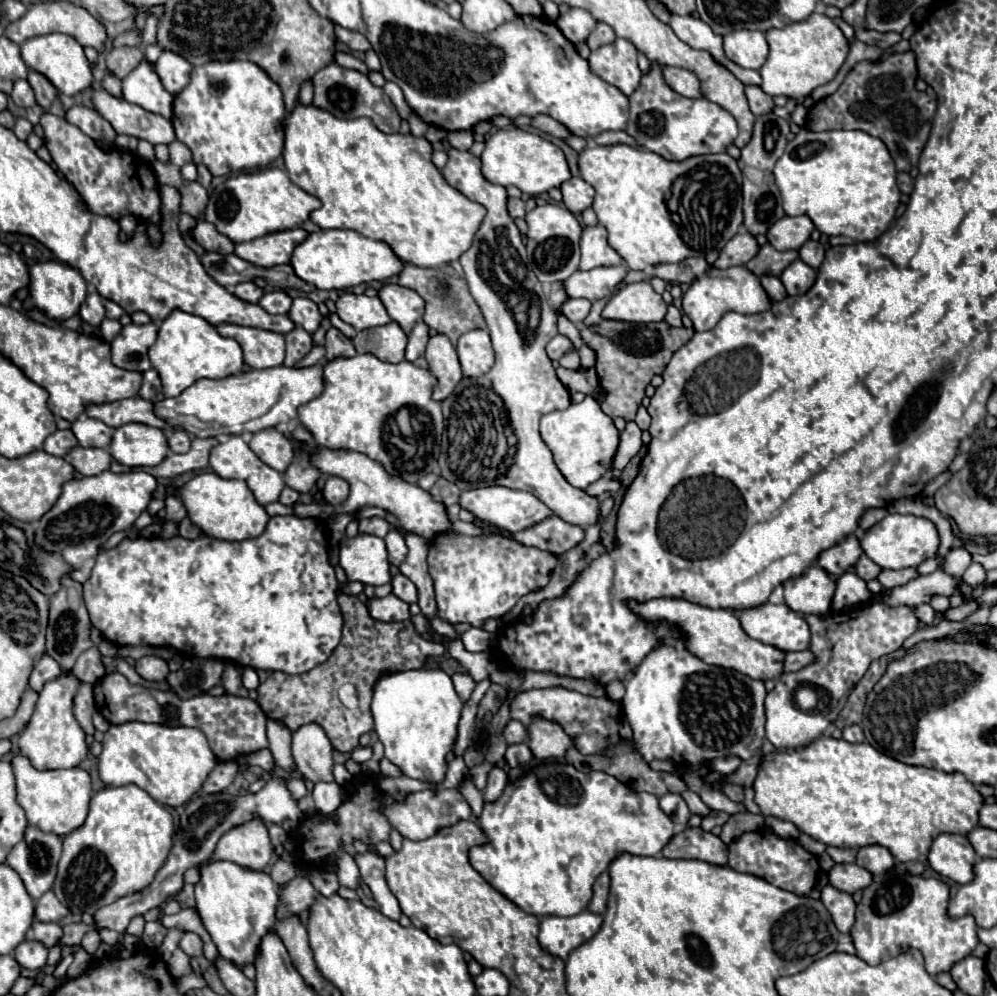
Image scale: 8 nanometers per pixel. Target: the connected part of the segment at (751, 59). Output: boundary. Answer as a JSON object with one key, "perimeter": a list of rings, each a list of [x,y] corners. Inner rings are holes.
{"perimeter":[[[735,30],[723,36],[723,50],[727,60],[739,64],[741,68],[759,70],[767,60],[767,40],[763,32],[755,30]]]}

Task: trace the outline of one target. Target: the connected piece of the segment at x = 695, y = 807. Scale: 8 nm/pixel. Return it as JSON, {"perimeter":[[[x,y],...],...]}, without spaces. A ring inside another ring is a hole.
{"perimeter":[[[686,790],[682,794],[683,799],[688,804],[691,814],[696,814],[702,818],[710,813],[709,807],[701,800],[701,798],[694,792]]]}

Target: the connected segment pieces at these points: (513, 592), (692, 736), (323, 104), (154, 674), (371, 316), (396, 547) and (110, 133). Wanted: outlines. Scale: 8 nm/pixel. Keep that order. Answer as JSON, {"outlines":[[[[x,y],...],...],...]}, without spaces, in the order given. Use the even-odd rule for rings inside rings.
{"outlines":[[[[455,534],[455,538],[439,538],[439,542],[429,544],[427,564],[429,564],[429,574],[435,586],[439,618],[451,624],[467,622],[471,626],[483,626],[491,618],[505,616],[517,604],[521,596],[529,594],[535,588],[543,588],[549,582],[549,572],[557,564],[557,556],[547,554],[533,546],[523,546],[519,542],[493,536],[493,534],[489,534],[487,538],[471,538],[471,536]]],[[[659,644],[631,670],[621,706],[647,762],[661,758],[689,766],[729,754],[741,760],[751,758],[765,736],[765,694],[761,680],[709,666],[683,646]]],[[[335,62],[327,64],[325,68],[321,68],[315,76],[313,76],[313,86],[315,86],[315,96],[313,96],[313,104],[319,106],[319,108],[325,108],[329,110],[331,114],[335,114],[337,118],[361,118],[361,116],[367,116],[375,122],[375,126],[385,132],[385,134],[393,134],[393,132],[399,132],[399,114],[395,110],[395,106],[391,104],[391,100],[387,98],[387,94],[383,92],[383,88],[377,88],[369,82],[367,74],[361,74],[357,70],[349,70],[349,68],[343,68]],[[377,104],[385,104],[389,108],[389,116],[379,116],[375,106]]],[[[143,656],[135,660],[135,670],[145,678],[145,680],[165,680],[169,674],[169,666],[163,658],[157,656]]],[[[345,292],[335,302],[337,314],[343,322],[351,324],[355,330],[367,330],[373,326],[389,324],[391,318],[383,306],[383,302],[377,296],[357,296],[353,292]]],[[[393,526],[385,536],[385,544],[387,544],[387,550],[389,550],[389,562],[399,566],[407,556],[407,544],[405,544],[403,532]]],[[[73,106],[67,110],[65,120],[77,126],[79,130],[83,130],[83,134],[87,134],[89,138],[105,140],[105,142],[113,142],[117,138],[117,132],[113,130],[113,126],[105,118],[101,118],[93,108]]]]}

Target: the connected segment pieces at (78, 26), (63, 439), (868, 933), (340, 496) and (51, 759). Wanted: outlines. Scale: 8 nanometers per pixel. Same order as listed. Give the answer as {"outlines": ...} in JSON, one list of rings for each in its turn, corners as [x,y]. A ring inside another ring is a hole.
{"outlines":[[[[39,2],[39,4],[31,4],[23,18],[19,18],[17,22],[7,24],[7,28],[5,28],[5,36],[9,40],[13,40],[15,44],[23,44],[27,38],[45,36],[45,34],[53,34],[53,32],[69,34],[81,46],[93,46],[97,52],[103,50],[103,42],[107,38],[107,34],[103,30],[103,24],[97,22],[97,18],[93,18],[91,14],[87,14],[87,10],[83,10],[79,6],[71,6],[71,2]]],[[[57,430],[55,434],[51,434],[45,444],[43,444],[43,450],[47,454],[53,454],[53,456],[65,456],[71,448],[77,446],[77,438],[71,430]]],[[[895,874],[885,882],[873,882],[863,890],[863,898],[857,904],[855,924],[851,928],[857,956],[867,964],[877,966],[909,948],[915,948],[923,954],[925,970],[931,976],[949,972],[953,964],[973,952],[979,938],[977,924],[971,916],[947,918],[947,902],[949,888],[939,878]]],[[[325,478],[323,496],[325,496],[327,502],[333,504],[333,506],[343,504],[343,502],[347,500],[347,482],[343,482],[341,478]]],[[[63,672],[53,682],[47,682],[39,692],[39,700],[35,704],[35,712],[27,722],[25,730],[19,736],[19,754],[29,758],[33,768],[37,770],[59,770],[59,768],[75,768],[87,756],[85,732],[77,724],[73,716],[73,696],[81,680],[73,672]]]]}

